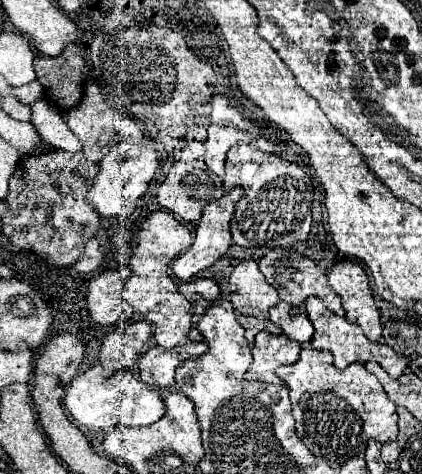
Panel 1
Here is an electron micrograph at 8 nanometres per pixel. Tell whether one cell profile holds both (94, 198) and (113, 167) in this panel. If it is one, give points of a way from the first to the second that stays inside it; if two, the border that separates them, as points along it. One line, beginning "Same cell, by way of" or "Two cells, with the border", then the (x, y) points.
Same cell, by way of (103, 183)

